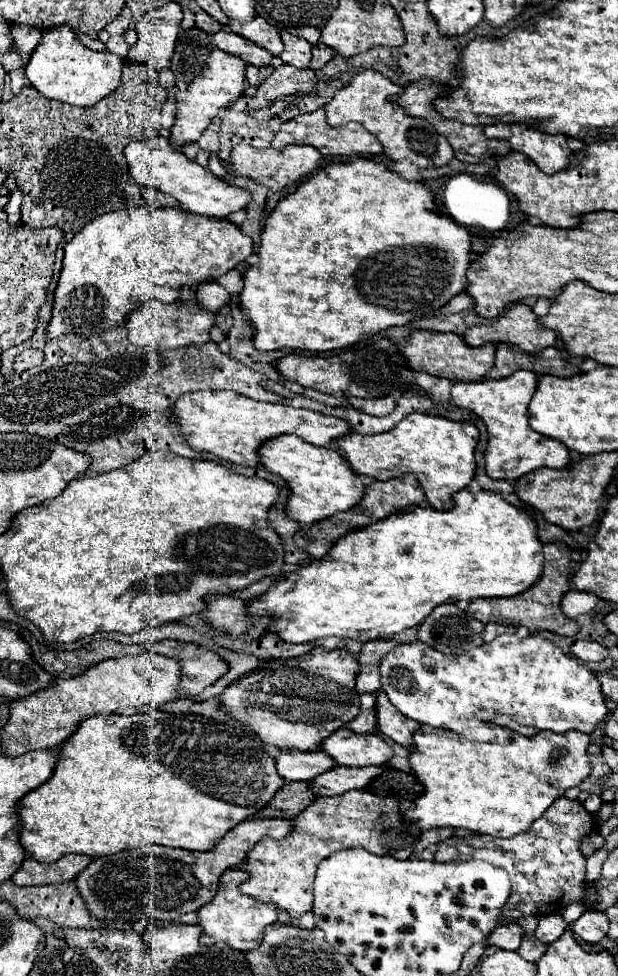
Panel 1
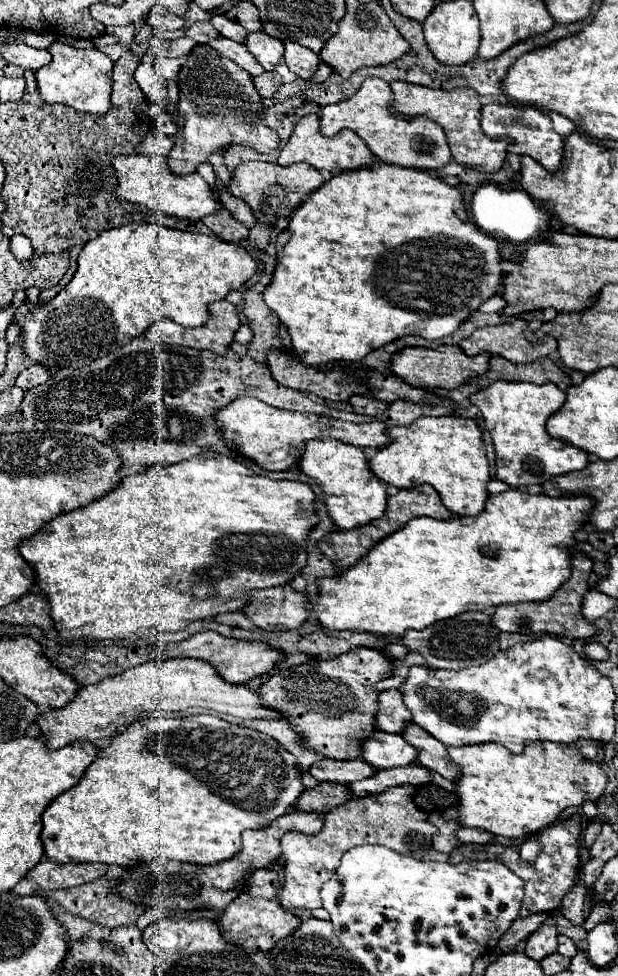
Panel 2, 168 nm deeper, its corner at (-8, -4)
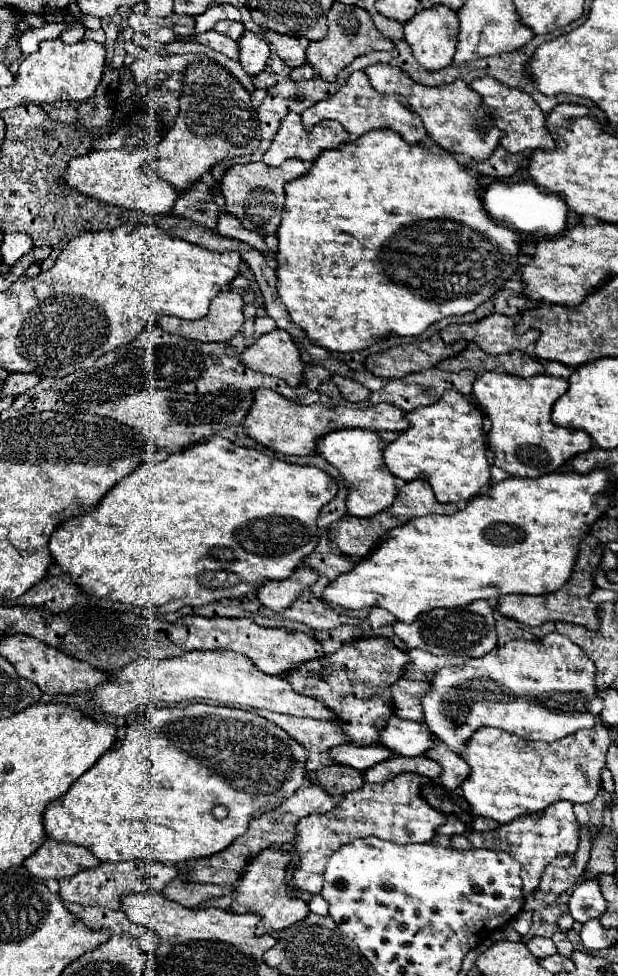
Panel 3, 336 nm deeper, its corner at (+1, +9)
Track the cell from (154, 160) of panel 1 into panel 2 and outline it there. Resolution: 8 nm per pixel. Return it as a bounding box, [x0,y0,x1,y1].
[111,154,221,220]

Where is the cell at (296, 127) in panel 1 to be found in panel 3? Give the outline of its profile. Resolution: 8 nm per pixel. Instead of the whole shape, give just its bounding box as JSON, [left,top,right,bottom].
[264,113,348,167]

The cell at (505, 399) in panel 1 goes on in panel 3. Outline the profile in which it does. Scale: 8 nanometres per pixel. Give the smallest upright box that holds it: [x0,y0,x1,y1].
[472,373,592,477]

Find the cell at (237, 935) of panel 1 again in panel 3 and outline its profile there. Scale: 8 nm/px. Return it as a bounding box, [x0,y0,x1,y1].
[230,849,310,935]

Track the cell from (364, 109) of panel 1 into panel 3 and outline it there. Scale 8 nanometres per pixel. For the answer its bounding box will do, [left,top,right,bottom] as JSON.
[302,71,428,145]

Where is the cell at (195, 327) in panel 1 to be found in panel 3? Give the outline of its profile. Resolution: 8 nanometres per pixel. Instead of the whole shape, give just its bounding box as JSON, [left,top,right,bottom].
[158,291,244,343]

